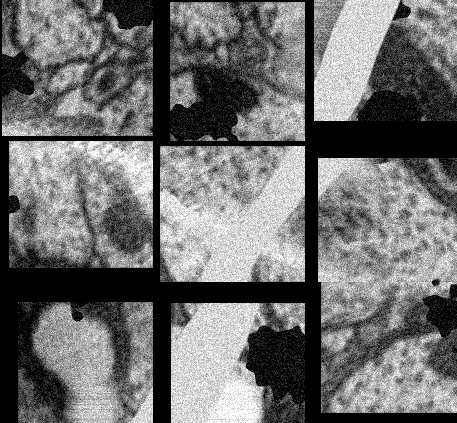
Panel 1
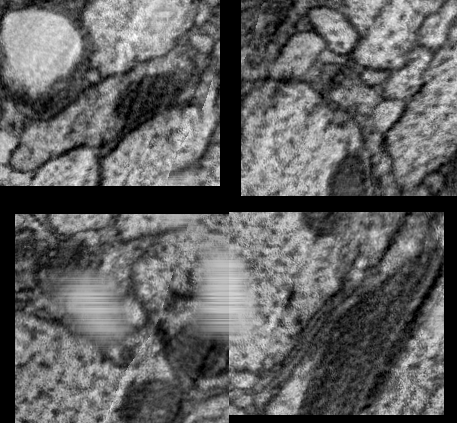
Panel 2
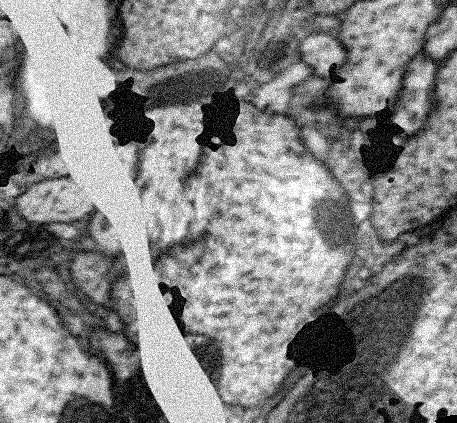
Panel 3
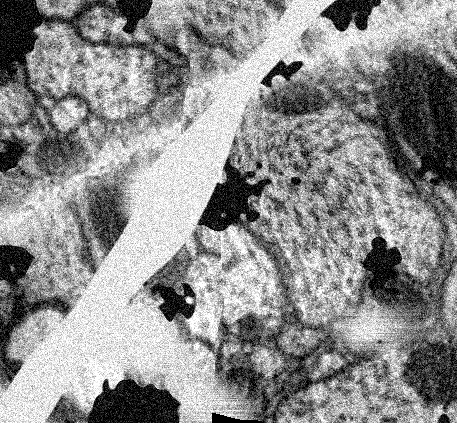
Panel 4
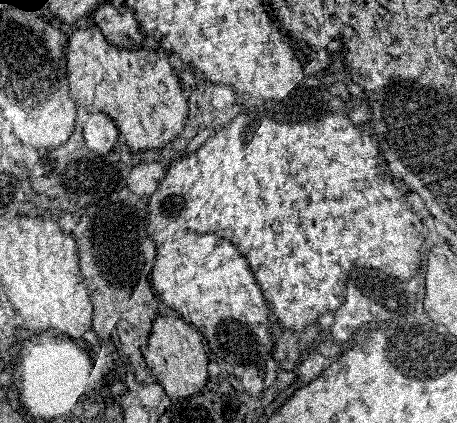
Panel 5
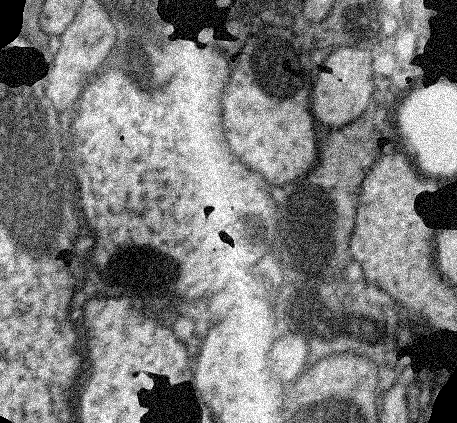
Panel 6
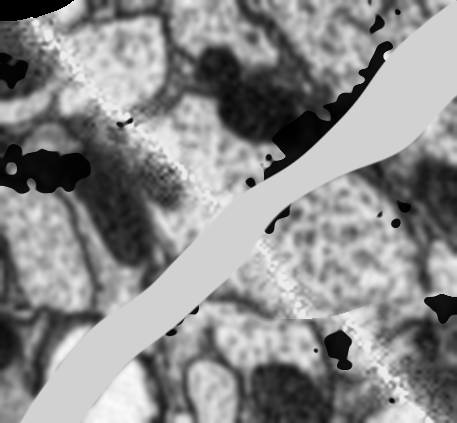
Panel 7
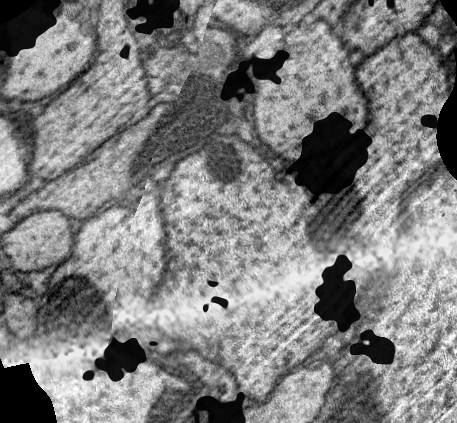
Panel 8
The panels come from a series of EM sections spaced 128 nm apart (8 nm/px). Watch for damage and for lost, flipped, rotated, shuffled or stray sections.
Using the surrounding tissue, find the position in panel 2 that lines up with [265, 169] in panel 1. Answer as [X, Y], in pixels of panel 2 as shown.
[249, 221]

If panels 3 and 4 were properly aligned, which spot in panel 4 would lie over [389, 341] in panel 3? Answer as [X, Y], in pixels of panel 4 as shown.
[436, 76]

